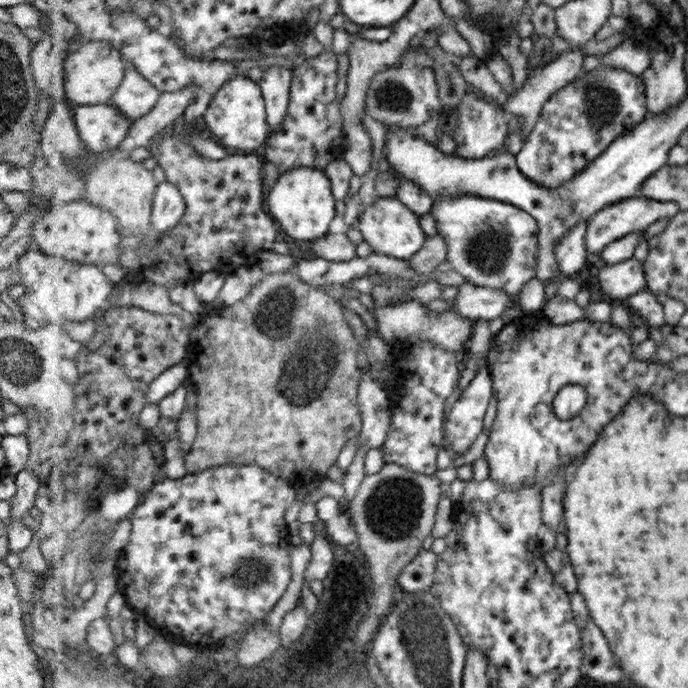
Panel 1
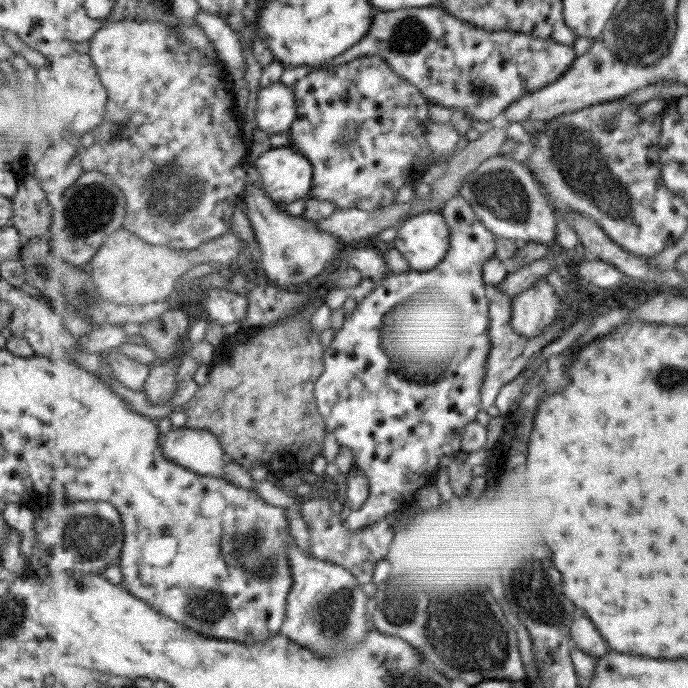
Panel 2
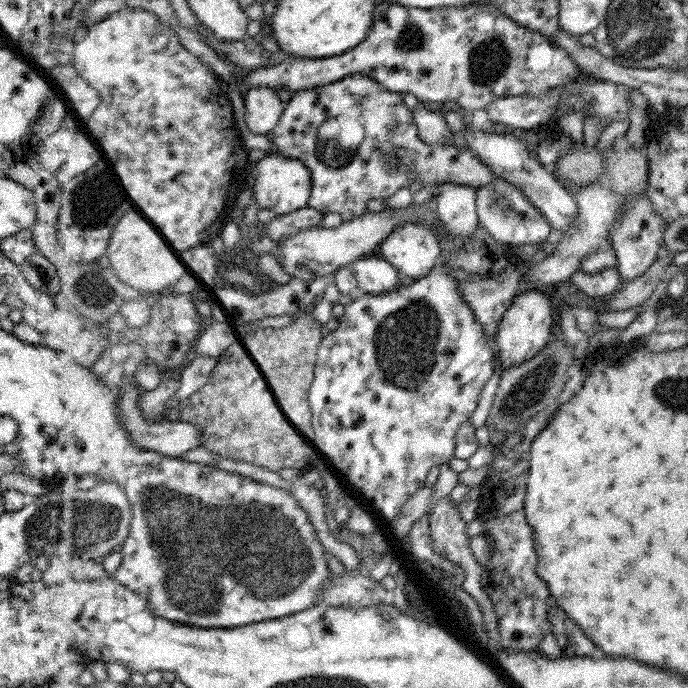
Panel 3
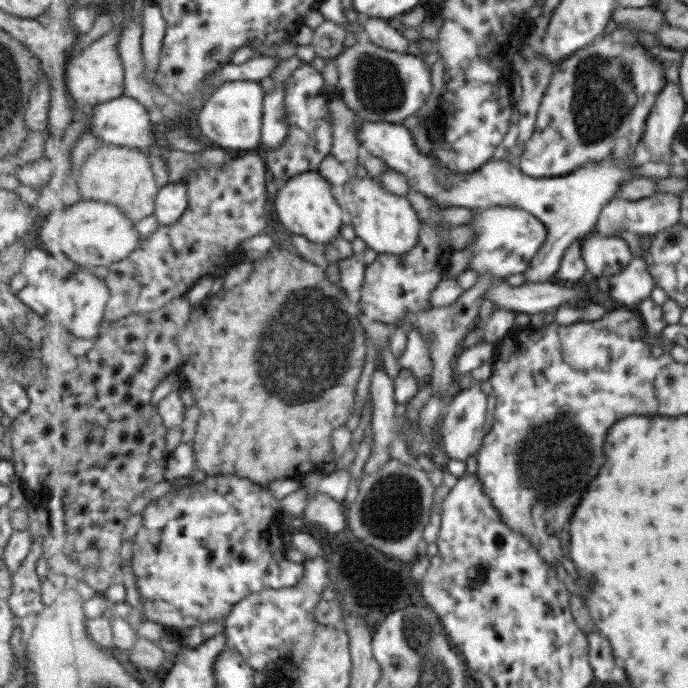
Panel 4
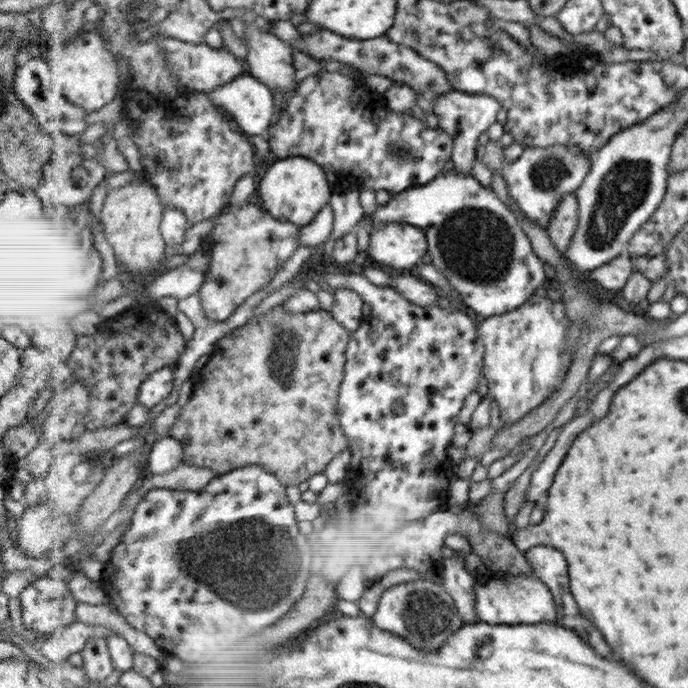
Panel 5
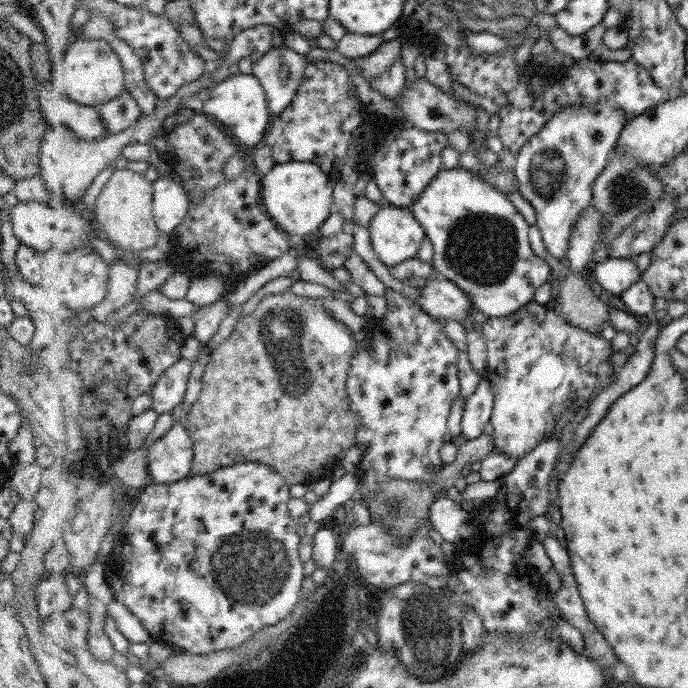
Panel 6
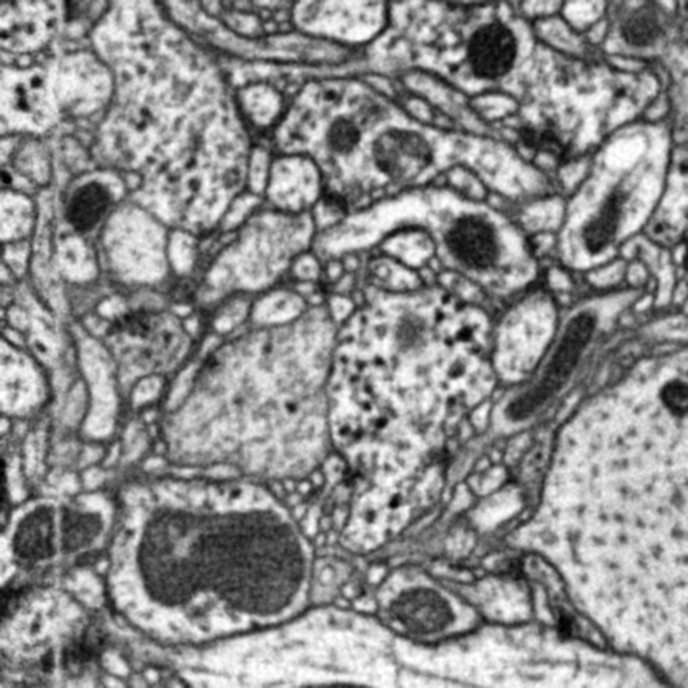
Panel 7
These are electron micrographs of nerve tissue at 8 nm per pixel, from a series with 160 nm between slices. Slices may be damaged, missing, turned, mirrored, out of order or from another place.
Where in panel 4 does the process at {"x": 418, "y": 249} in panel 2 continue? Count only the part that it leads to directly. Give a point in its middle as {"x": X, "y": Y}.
{"x": 388, "y": 224}

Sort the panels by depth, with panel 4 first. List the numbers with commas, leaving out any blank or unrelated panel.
4, 1, 6, 5, 7, 3, 2

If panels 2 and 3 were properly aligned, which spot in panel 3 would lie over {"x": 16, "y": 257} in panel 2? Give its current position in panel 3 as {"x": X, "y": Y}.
{"x": 23, "y": 252}

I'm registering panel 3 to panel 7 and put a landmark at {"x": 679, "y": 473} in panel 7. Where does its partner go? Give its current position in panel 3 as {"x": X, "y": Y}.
{"x": 676, "y": 475}

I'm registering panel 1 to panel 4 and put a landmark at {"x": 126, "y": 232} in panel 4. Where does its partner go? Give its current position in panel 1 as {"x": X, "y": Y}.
{"x": 126, "y": 232}

